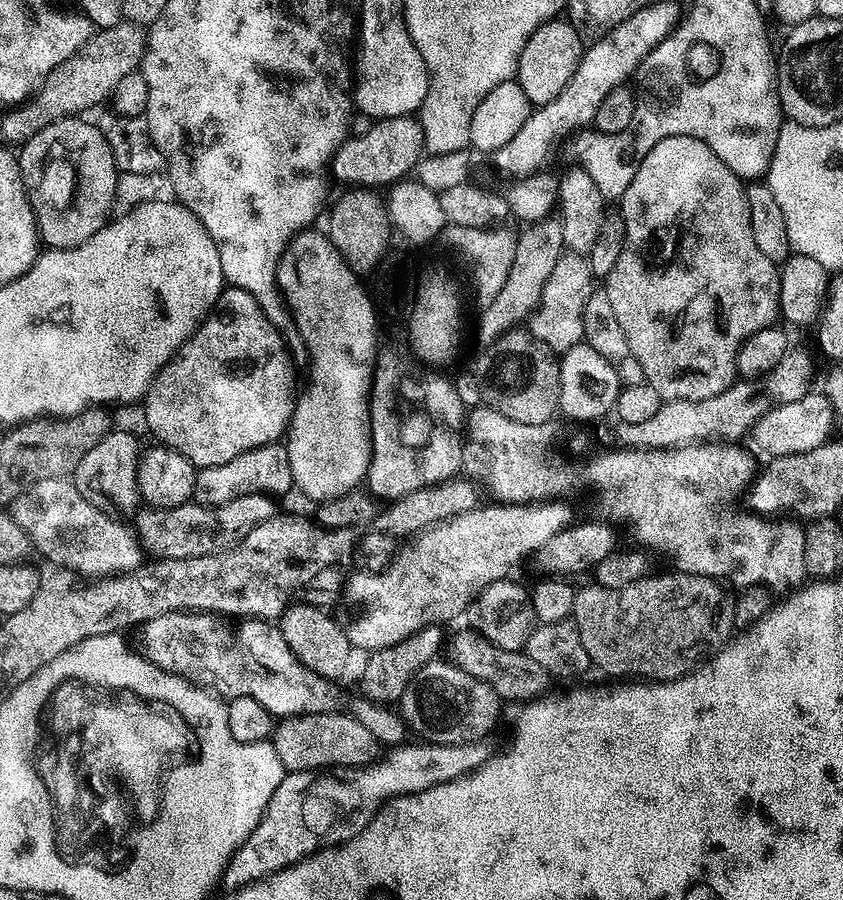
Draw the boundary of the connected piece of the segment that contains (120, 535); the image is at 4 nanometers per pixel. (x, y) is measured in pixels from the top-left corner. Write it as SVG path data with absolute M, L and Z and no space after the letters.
M56 477L42 481L19 501L15 507L17 510L14 511L14 519L33 537L44 541L56 552L58 559L69 564L74 571L81 572L84 575L81 577L107 578L135 572L145 563L144 554L146 555L136 528L131 523L123 524L120 521L123 519L111 511L103 512L87 498L89 499L71 479Z

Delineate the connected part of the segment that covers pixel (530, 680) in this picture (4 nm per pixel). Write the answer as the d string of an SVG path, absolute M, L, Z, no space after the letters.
M467 630L460 632L456 637L451 637L450 648L452 644L451 663L457 664L466 674L474 674L474 678L485 680L489 686L496 691L496 695L501 701L524 700L523 702L532 702L537 698L543 697L544 692L550 683L550 677L534 658L530 658L527 652L515 652L514 650L502 650L502 646L494 646L481 632Z

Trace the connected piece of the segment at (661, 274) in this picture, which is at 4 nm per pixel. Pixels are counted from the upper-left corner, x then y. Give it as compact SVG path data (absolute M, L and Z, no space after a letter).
M671 136L662 138L648 151L645 156L639 157L634 182L626 186L623 196L618 201L618 214L624 219L626 226L626 242L622 250L622 258L618 258L618 266L606 277L606 295L610 306L614 306L614 314L618 314L618 322L622 322L622 328L626 330L626 338L630 342L631 356L642 362L645 370L647 384L654 386L658 394L666 400L701 400L702 398L714 398L714 394L722 394L732 384L735 384L738 377L736 374L736 355L740 349L740 343L750 334L758 334L758 330L766 330L777 323L780 316L780 274L778 265L766 254L762 254L754 242L754 229L750 227L750 206L746 202L744 193L745 185L740 177L735 176L702 142L693 136Z

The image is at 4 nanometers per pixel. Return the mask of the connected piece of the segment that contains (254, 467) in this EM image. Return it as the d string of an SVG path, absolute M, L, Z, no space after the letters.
M277 442L258 446L254 450L246 450L246 454L238 454L238 458L230 458L230 462L222 462L222 466L199 469L196 474L194 500L195 503L217 508L226 502L234 502L234 498L242 498L250 494L277 494L276 492L293 491L293 488L288 449L283 443Z

